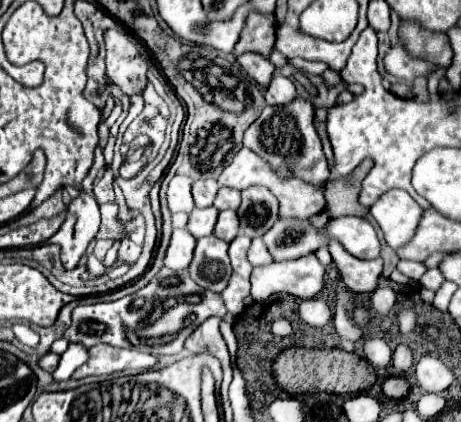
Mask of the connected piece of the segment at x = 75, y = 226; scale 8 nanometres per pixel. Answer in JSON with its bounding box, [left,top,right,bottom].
[48,193,100,268]

